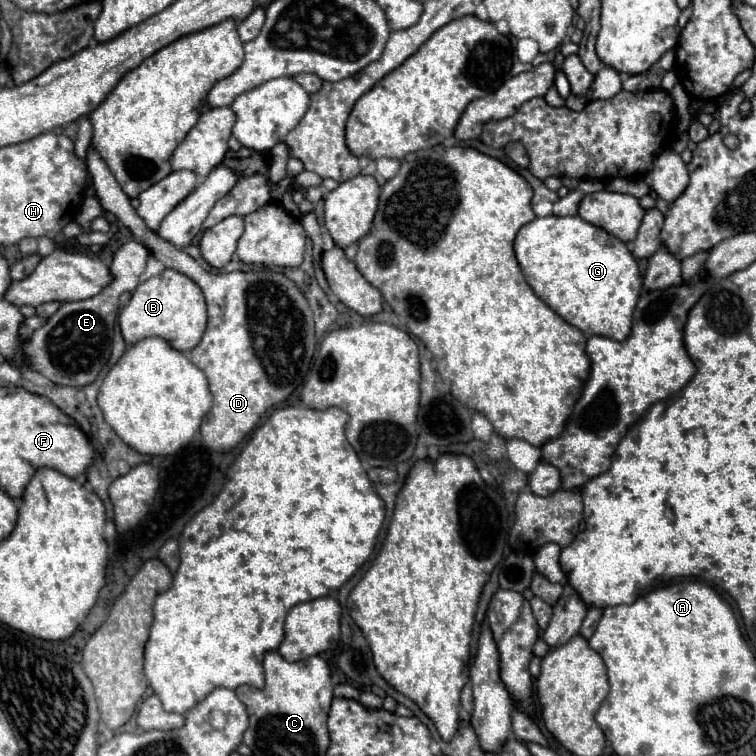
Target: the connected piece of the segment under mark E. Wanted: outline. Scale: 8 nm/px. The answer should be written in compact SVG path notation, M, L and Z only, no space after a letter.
M131 240L123 244L111 262L111 274L115 280L101 294L89 300L63 302L59 310L49 318L49 322L39 330L35 330L33 336L29 336L29 340L23 346L25 358L29 360L29 368L41 372L43 376L47 376L51 382L59 386L81 388L91 384L111 356L113 326L119 312L119 296L123 292L137 288L147 258L149 258L149 250L139 240Z

